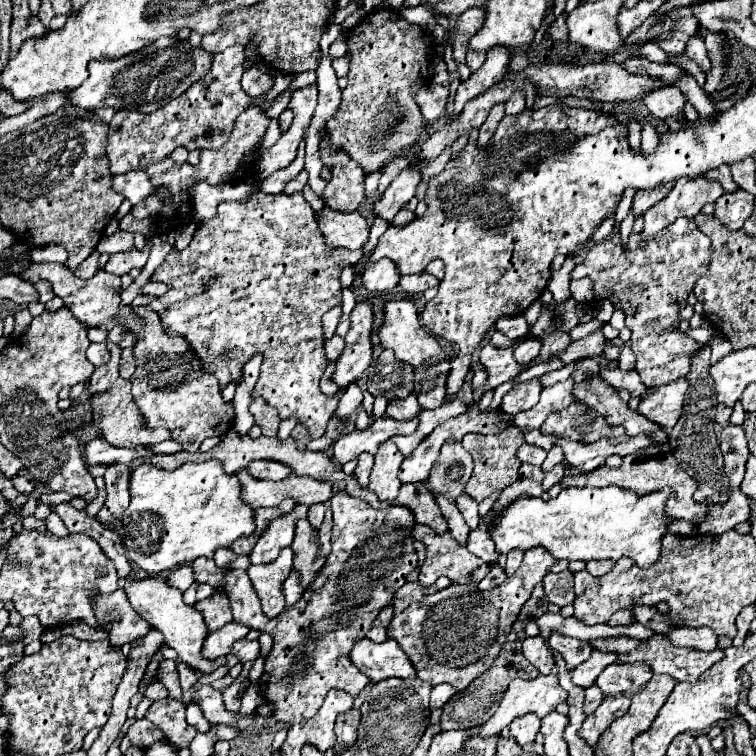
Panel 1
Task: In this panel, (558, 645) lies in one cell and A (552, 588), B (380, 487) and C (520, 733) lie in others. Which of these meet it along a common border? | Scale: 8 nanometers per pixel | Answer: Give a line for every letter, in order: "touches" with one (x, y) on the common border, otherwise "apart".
A: apart
B: apart
C: apart

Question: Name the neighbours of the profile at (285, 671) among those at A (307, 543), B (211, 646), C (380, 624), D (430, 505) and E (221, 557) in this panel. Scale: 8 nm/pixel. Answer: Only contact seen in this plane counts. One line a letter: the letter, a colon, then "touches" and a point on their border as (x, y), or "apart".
A: touches (316, 575)
B: touches (242, 623)
C: touches (376, 617)
D: touches (408, 510)
E: touches (235, 569)

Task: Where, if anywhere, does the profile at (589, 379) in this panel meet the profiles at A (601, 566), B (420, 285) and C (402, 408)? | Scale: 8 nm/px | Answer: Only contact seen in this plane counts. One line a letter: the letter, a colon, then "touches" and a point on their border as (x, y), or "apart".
A: apart
B: apart
C: apart

